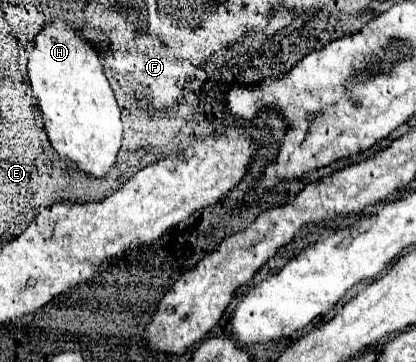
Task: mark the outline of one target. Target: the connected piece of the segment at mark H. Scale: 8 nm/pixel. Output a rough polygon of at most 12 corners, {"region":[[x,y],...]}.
{"region":[[58,18],[28,76],[54,152],[92,178],[122,120],[92,44]]}

